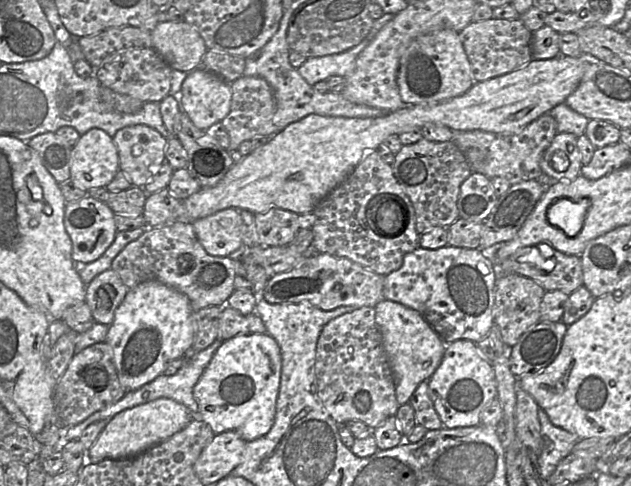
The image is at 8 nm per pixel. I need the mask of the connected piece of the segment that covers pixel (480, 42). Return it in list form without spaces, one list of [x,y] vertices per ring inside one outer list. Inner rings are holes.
[[[491,18],[472,21],[459,32],[464,51],[470,63],[475,82],[483,82],[519,70],[533,60],[533,33],[518,18],[513,20]]]

